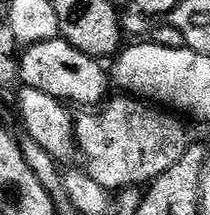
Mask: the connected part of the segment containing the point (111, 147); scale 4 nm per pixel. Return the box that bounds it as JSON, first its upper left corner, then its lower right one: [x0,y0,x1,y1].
[75,94,190,190]

